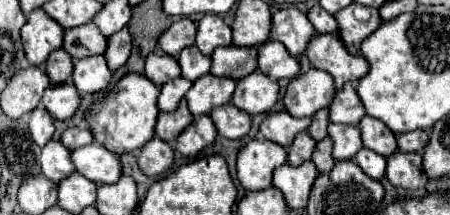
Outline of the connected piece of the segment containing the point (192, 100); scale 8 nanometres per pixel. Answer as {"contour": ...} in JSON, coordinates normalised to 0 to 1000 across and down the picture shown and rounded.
{"contour":[[[458,344],[444,372],[436,372],[422,428],[413,437],[418,502],[436,549],[444,549],[449,530],[467,530],[471,502],[507,484],[516,465],[520,419],[524,419],[524,372]]]}

